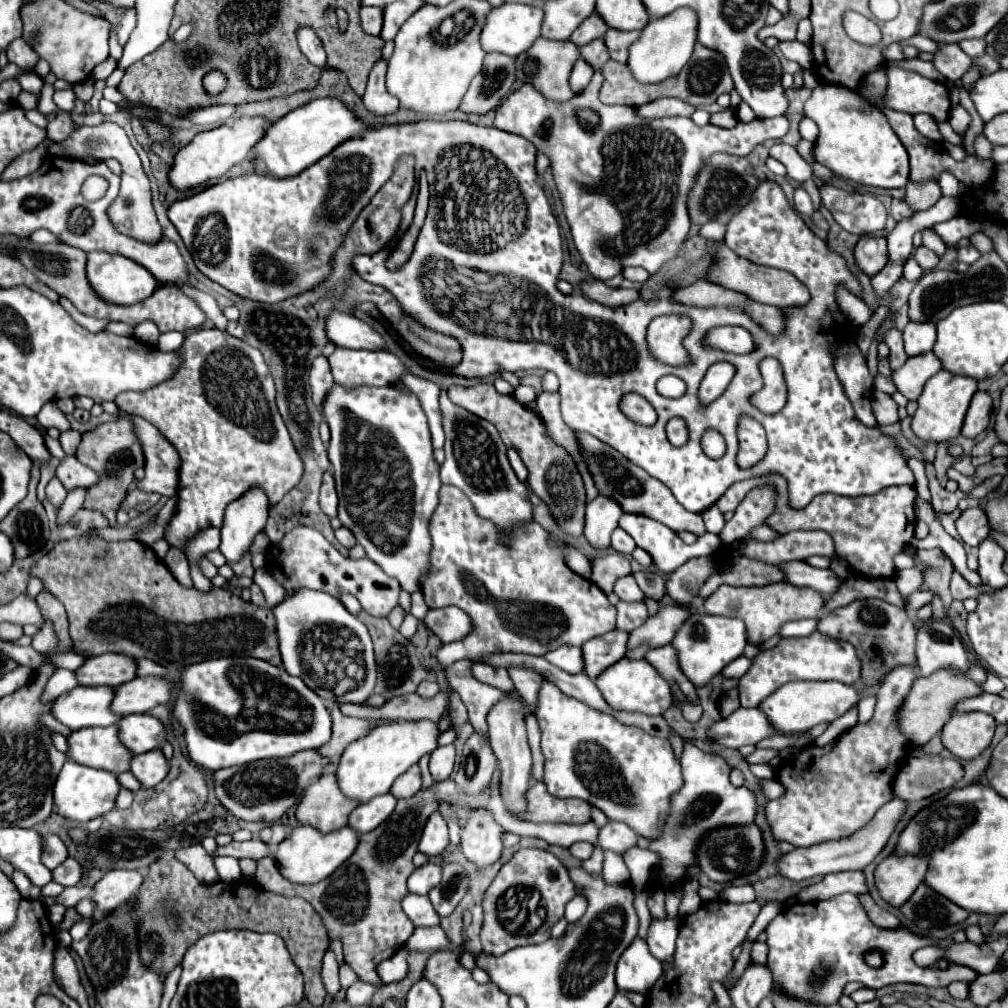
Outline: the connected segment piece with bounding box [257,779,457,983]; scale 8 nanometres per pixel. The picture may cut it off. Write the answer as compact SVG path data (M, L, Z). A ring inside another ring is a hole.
M447 779L447 781L435 783L429 789L419 789L409 799L397 801L395 811L391 813L391 817L385 823L381 823L375 831L369 831L369 833L365 833L365 835L359 837L359 845L357 845L355 853L347 859L345 867L341 865L329 879L325 879L325 881L321 881L317 885L295 885L295 883L289 883L287 879L281 877L281 873L279 873L277 863L275 863L273 857L259 859L259 865L257 865L257 883L265 891L269 891L269 893L283 895L283 897L301 897L307 903L311 903L313 909L323 919L323 925L325 925L327 935L329 935L329 943L335 941L335 939L339 939L343 943L345 961L359 975L359 979L361 981L367 981L367 983L381 983L381 979L379 979L379 975L375 971L377 965L381 961L393 957L397 953L397 949L407 943L407 939L411 937L411 933L415 929L413 923L409 921L409 917L403 913L401 901L403 901L403 897L407 893L405 881L415 871L415 865L413 865L411 859L413 859L413 855L417 851L417 843L419 843L419 837L421 837L425 819L437 809L437 803L441 799L445 799L445 801L455 801L457 799L457 785L455 785L455 781Z

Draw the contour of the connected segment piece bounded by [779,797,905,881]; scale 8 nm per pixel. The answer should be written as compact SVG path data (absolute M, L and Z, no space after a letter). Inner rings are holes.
M891 799L889 803L885 803L875 817L861 827L859 831L855 831L851 837L843 837L843 839L833 839L833 841L825 841L819 845L811 845L805 849L793 849L791 853L783 855L781 863L779 863L779 873L791 881L801 881L807 877L815 877L815 875L829 875L829 873L839 873L839 871L861 871L865 869L875 857L877 853L885 847L885 843L889 841L895 823L899 821L899 817L905 811L905 801L901 799Z

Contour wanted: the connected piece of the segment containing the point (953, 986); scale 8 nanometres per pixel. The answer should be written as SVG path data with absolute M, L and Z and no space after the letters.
M953 982L948 986L948 991L955 999L964 1000L969 996L969 983Z

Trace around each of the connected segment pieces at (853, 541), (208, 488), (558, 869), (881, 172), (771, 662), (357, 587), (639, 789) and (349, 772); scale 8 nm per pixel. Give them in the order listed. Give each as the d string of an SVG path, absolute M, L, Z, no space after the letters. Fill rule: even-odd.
M777 481L779 505L775 529L779 533L789 533L797 529L819 529L827 531L835 541L835 555L847 559L849 567L869 579L895 575L893 557L901 553L915 535L917 517L913 513L913 485L893 485L885 487L877 495L843 497L833 493L821 493L805 509L793 509L785 493L785 481Z
M201 327L187 333L181 349L177 351L181 355L181 365L167 381L147 391L125 391L115 399L115 403L119 409L153 423L179 451L179 505L175 517L167 527L167 541L169 545L183 549L185 539L195 535L195 531L205 529L207 525L221 527L227 503L241 497L245 489L253 485L263 487L273 505L301 481L305 467L277 409L275 383L259 349L225 331L219 331L217 327Z
M519 849L511 861L507 861L489 889L483 895L483 927L481 927L481 945L485 953L491 955L501 955L509 949L515 949L519 945L529 945L529 943L543 943L545 939L551 937L551 927L557 923L557 919L563 917L567 901L575 895L573 891L573 881L569 879L569 873L565 865L551 853L543 849ZM509 889L515 889L515 899L521 901L521 911L525 911L523 923L511 925L507 919L501 915L501 909L507 907L505 895Z
M821 83L805 103L805 115L819 125L815 159L837 177L869 187L905 187L909 181L909 159L903 143L893 133L885 115L865 99L843 87Z
M819 631L809 637L789 637L777 647L759 653L753 659L751 669L739 679L741 707L757 707L761 699L771 695L777 687L789 681L839 681L845 685L857 685L861 681L861 661L851 643L831 639Z
M295 527L285 533L285 537L271 545L267 551L267 565L271 577L285 589L287 595L295 595L299 589L325 591L339 599L341 591L351 593L359 599L361 607L373 617L387 617L399 605L401 585L397 579L385 575L385 571L373 563L369 557L351 559L343 557L317 529Z
M543 681L541 699L535 711L541 727L541 751L545 757L543 783L553 797L579 797L589 801L593 807L601 809L611 821L627 823L639 837L655 841L661 837L665 821L671 809L671 797L681 791L683 775L681 761L675 757L669 739L655 737L641 727L623 725L613 715L589 707L565 693L561 693L553 683Z
M393 721L377 725L369 735L365 735L365 739L351 743L341 755L337 767L339 789L345 797L359 803L367 803L369 799L387 793L393 781L417 763L421 755L435 751L437 735L439 727L433 721Z

